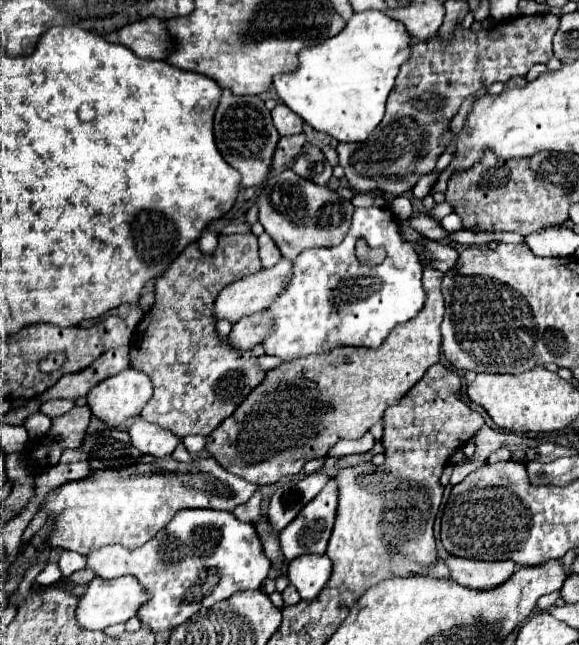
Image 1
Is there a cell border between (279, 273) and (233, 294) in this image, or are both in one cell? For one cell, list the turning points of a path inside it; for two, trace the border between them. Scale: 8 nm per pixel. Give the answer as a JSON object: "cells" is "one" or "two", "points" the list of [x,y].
{"cells":"one","points":[[255,284]]}

